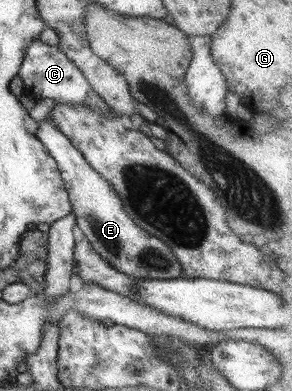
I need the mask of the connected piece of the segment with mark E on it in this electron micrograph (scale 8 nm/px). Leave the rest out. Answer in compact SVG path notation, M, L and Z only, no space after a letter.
M51 117L45 118L38 124L37 137L57 163L64 181L64 188L68 191L73 213L76 215L76 224L82 229L94 251L116 270L135 279L170 280L185 276L182 264L174 256L170 246L140 228L128 216L128 212L124 210L122 200L116 190L112 188L112 184L108 180L104 180L87 164L86 158L70 142L70 138L66 134L62 134L56 128L56 124L52 124Z

